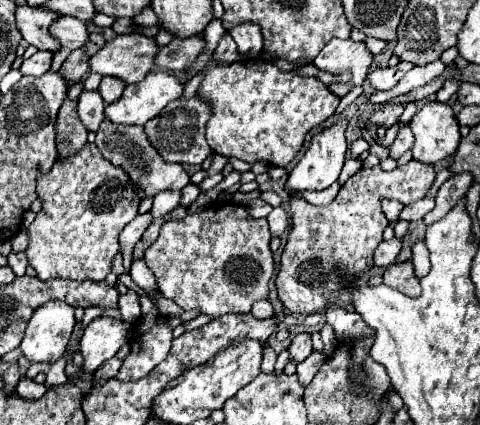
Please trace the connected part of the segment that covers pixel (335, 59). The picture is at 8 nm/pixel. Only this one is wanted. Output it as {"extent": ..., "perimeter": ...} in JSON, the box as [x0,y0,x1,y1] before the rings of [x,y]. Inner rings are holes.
{"extent":[314,40,372,86],"perimeter":[[[330,40],[322,52],[314,58],[314,66],[320,70],[326,70],[334,76],[340,76],[342,72],[352,72],[352,84],[360,86],[366,80],[368,68],[372,64],[372,54],[366,48],[364,42],[354,40]]]}

